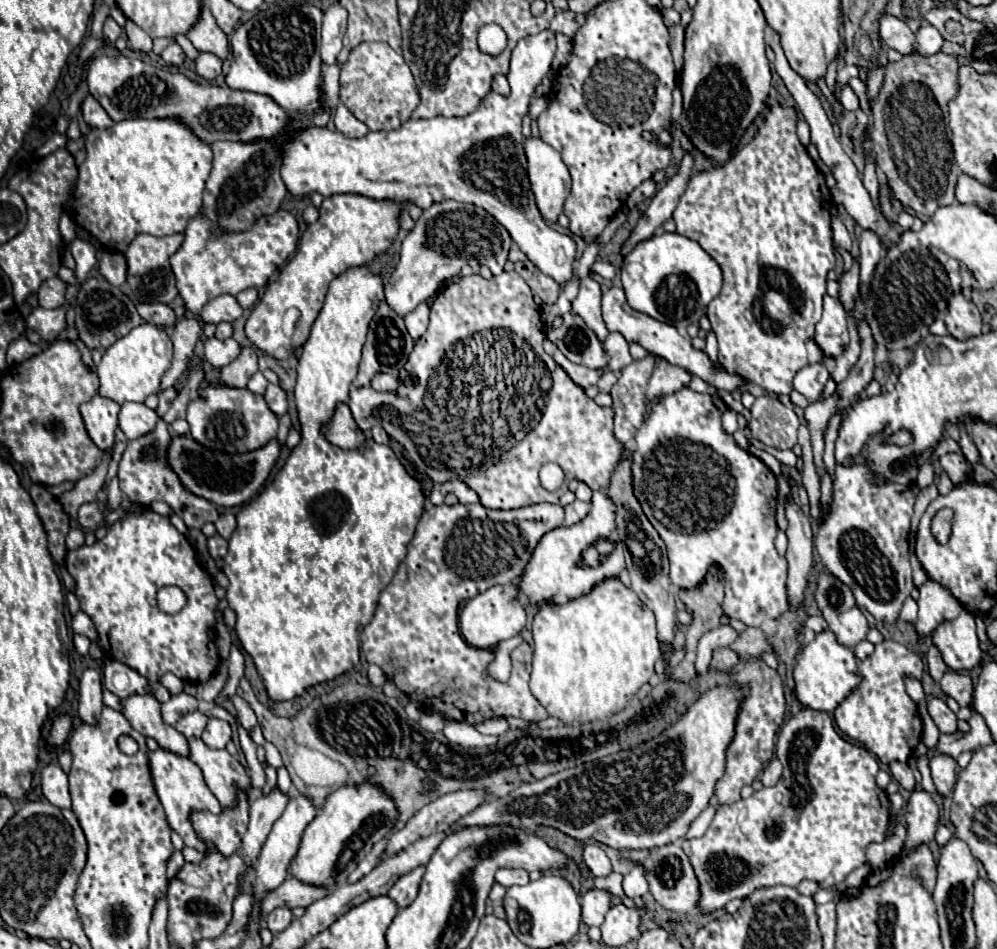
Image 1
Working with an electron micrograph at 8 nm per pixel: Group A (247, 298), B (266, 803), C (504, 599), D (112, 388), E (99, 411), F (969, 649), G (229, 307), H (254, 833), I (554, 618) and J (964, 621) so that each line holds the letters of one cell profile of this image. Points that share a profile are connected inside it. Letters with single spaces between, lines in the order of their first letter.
A
B H
C
D
E
F J
G
I

